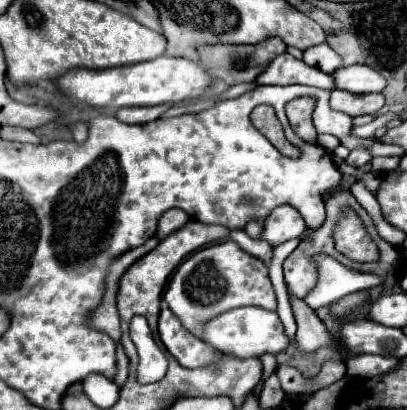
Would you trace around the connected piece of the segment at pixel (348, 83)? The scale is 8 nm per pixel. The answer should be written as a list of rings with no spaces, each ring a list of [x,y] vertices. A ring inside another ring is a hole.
[[[350,65],[334,71],[334,83],[338,89],[350,93],[378,93],[386,87],[386,79],[368,65]]]

